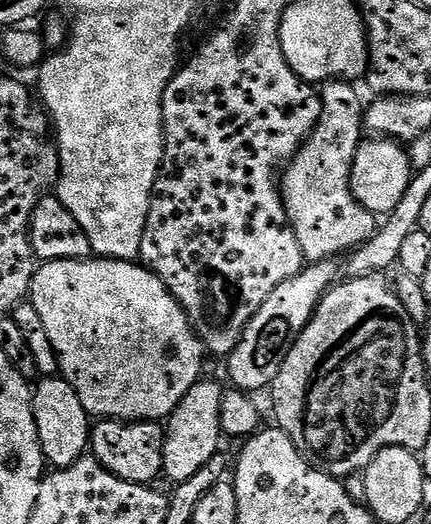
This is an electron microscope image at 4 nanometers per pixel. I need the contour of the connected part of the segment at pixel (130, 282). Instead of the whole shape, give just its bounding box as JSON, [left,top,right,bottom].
[30,257,206,423]

